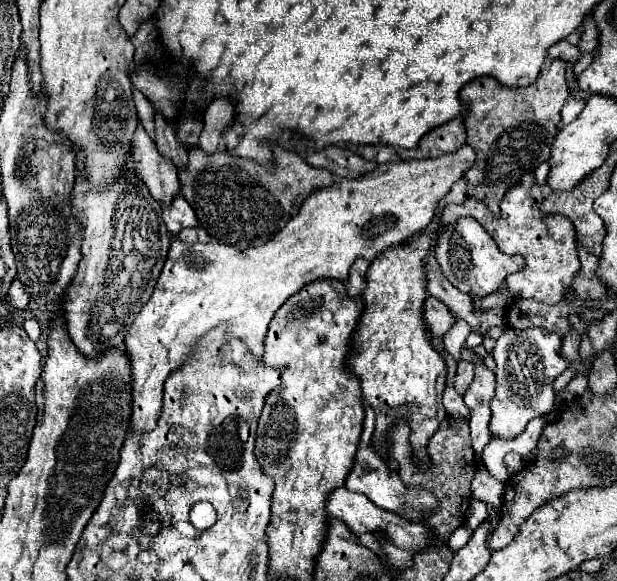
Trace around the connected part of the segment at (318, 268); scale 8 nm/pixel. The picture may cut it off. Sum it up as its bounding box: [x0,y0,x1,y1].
[124,144,474,434]

